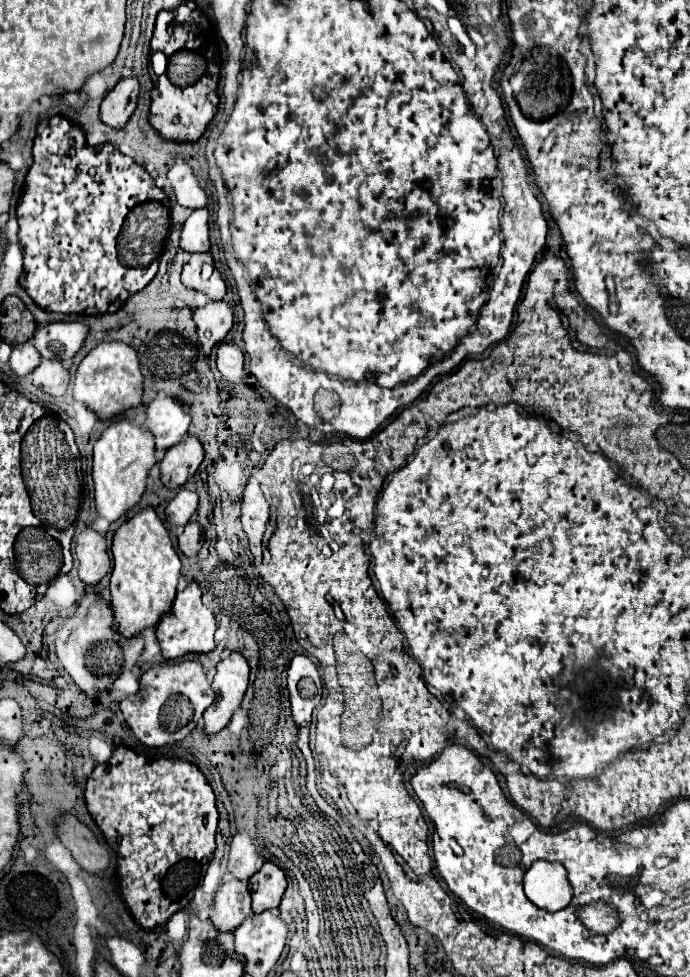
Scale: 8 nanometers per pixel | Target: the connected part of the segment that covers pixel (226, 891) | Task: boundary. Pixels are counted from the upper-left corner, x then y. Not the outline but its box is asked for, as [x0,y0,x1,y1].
[213,880,251,932]

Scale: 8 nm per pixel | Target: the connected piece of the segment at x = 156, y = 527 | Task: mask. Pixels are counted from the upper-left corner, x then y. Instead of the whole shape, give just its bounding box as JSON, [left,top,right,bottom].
[111,508,181,638]

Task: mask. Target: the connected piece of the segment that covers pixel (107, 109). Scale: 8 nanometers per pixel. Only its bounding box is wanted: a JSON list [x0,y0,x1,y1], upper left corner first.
[101,78,139,128]

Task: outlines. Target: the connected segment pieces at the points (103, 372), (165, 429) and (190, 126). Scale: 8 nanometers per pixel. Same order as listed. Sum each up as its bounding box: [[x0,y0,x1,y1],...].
[[73,350,143,420],[143,398,189,450],[149,70,219,142]]

